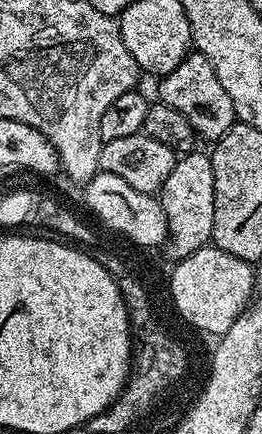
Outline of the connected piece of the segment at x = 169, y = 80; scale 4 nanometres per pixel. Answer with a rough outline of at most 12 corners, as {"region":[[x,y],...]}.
{"region":[[208,57],[161,76],[157,98],[184,113],[199,140],[236,122]]}

